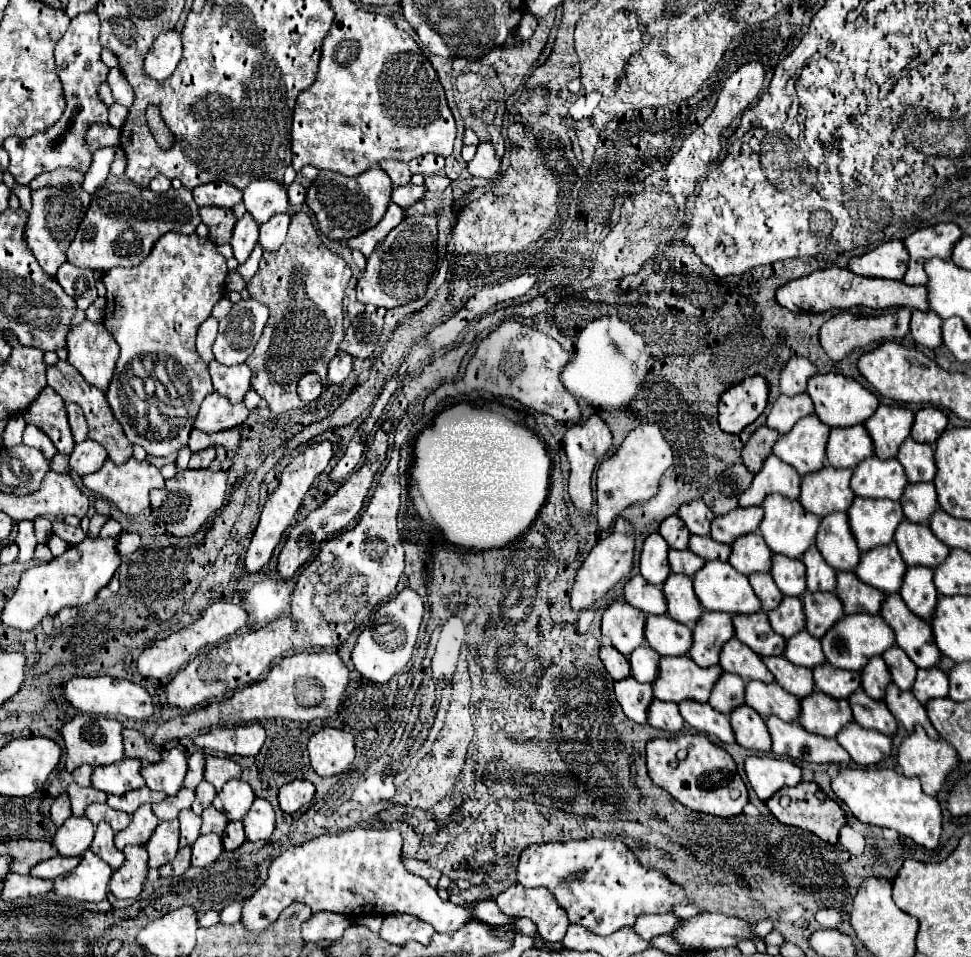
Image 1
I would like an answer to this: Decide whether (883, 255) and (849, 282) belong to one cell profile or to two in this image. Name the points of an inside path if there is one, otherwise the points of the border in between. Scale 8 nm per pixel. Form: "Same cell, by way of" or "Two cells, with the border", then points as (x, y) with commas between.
Two cells, with the border (848, 268), (848, 270), (851, 270), (858, 276), (903, 280)

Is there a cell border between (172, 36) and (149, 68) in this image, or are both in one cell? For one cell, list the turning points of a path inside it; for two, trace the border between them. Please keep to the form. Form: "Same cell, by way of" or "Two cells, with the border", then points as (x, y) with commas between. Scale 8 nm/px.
Same cell, by way of (157, 64)

